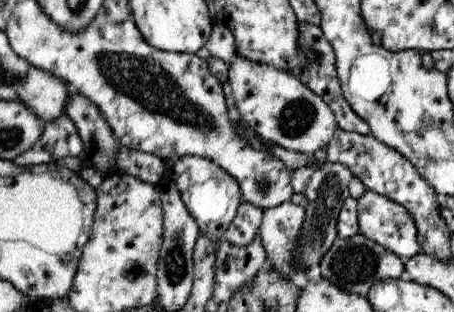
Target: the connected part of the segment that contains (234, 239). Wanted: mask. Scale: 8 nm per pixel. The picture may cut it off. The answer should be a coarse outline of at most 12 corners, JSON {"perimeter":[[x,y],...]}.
{"perimeter":[[242,202],[221,242],[245,248],[259,238],[265,210]]}

